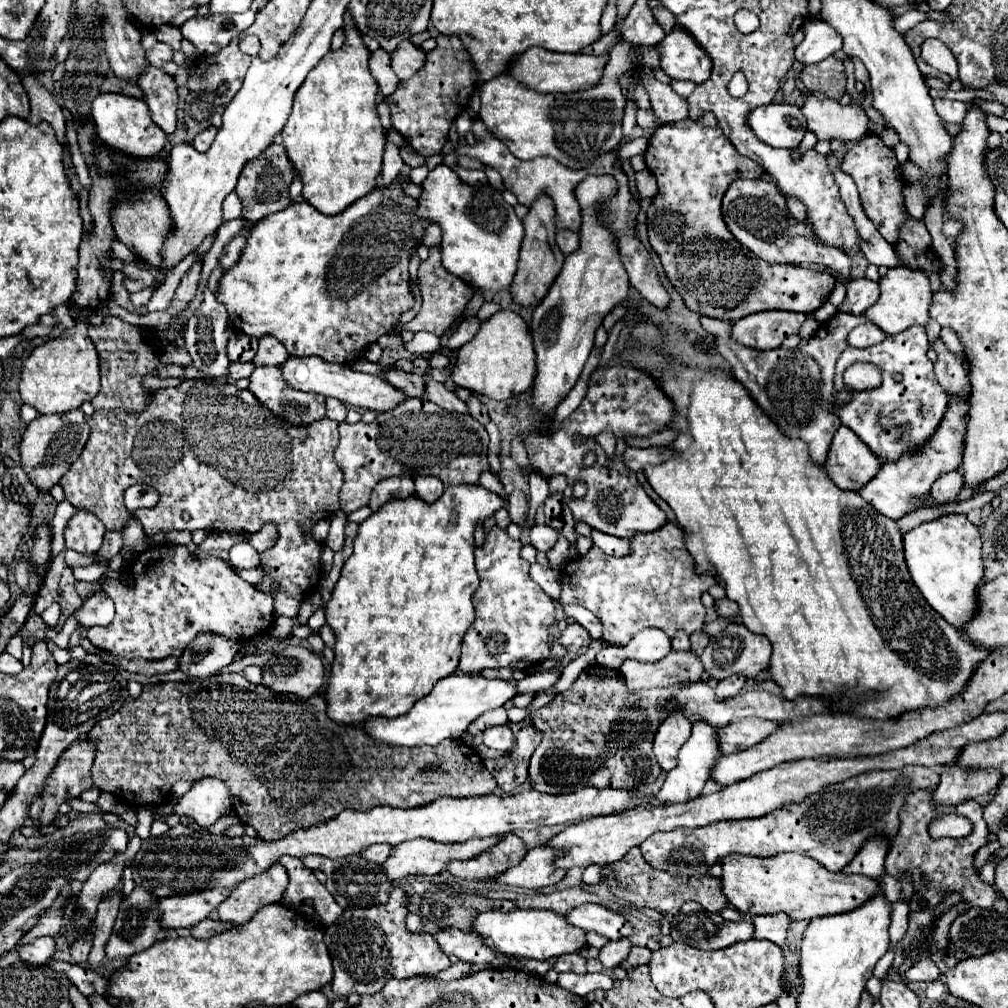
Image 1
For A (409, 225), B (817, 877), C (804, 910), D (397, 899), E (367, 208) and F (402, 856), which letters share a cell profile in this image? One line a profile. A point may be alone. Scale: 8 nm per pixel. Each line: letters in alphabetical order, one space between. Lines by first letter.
A E
B C
D
F

